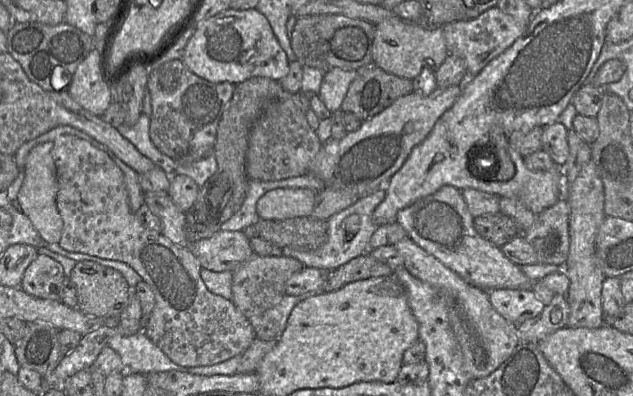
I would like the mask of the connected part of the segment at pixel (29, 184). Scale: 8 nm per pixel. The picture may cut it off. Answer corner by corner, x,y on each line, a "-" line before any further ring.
45,142
30,150
26,158
25,177
17,202
22,213
30,219
40,237
48,243
58,243
63,229
63,220
56,203
58,183
52,149
53,142

